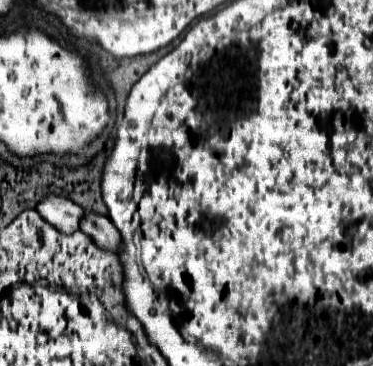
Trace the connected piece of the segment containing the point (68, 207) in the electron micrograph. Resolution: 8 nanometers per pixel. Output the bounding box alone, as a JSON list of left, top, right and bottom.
[37,195,83,235]

